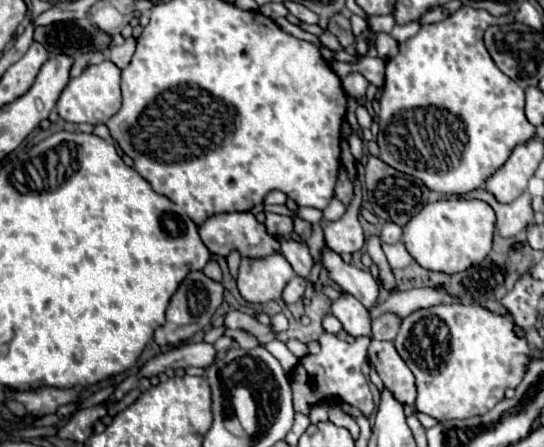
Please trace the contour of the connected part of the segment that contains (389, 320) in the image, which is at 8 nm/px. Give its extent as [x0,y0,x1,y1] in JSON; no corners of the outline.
[371,313,401,341]

